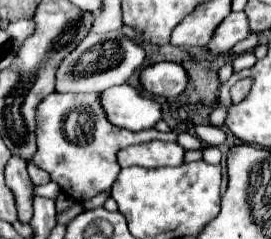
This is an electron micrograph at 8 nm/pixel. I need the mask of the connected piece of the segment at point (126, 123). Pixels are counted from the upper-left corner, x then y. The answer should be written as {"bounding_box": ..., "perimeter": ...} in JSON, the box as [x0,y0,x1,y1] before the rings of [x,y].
{"bounding_box":[101,84,161,132],"perimeter":[[[129,84],[105,90],[101,104],[115,126],[133,132],[153,128],[161,120],[161,104],[153,98],[143,96]]]}

